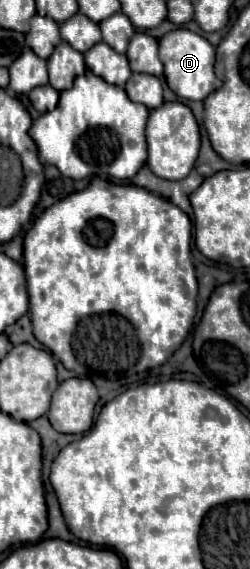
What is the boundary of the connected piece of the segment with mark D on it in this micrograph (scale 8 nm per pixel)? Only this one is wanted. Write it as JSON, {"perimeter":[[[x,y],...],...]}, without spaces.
{"perimeter":[[[184,28],[168,32],[160,40],[160,60],[164,64],[168,88],[184,100],[204,100],[208,94],[216,92],[222,86],[222,80],[218,80],[214,74],[214,46],[200,34]]]}

